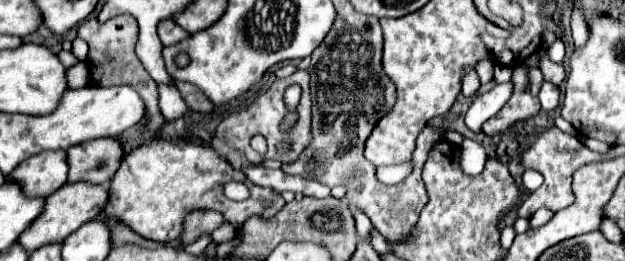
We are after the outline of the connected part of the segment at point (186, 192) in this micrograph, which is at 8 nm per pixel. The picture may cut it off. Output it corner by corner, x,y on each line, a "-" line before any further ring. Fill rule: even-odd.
155,138
149,144
135,148
127,158
123,158
121,170
111,180
111,198
105,214
117,216
129,228
139,232
145,238
155,242
173,242
183,234
183,220
187,214
195,210
215,210
225,216
227,222
239,230
247,218
259,214
263,218
271,218
273,212
279,212
285,206
285,200
279,192
271,188
255,186
245,178
241,170
235,170
223,156
219,156
213,148
203,146
201,142
191,140
167,140
-
229,180
243,182
251,198
243,202
233,202
225,198
223,186
-
261,200
273,200
271,208
263,208

